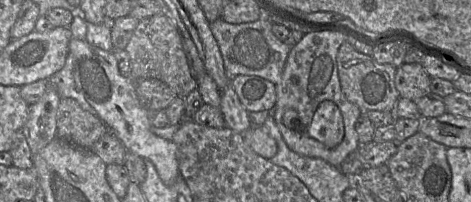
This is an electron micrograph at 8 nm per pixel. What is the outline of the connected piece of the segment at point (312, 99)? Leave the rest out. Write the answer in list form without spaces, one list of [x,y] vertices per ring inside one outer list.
[[[324,31],[304,34],[303,38],[291,47],[282,78],[276,84],[274,120],[288,148],[302,156],[323,159],[335,167],[339,167],[345,158],[351,152],[358,150],[360,146],[355,124],[363,112],[342,93],[337,68],[339,47],[347,41],[348,38],[339,32]]]

